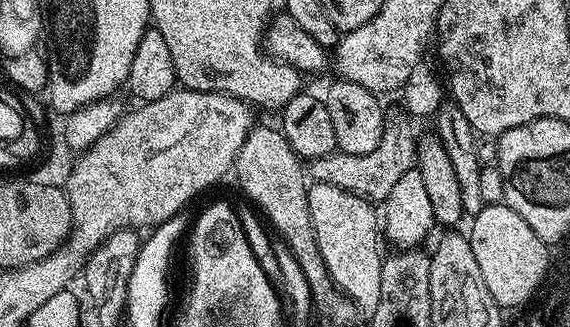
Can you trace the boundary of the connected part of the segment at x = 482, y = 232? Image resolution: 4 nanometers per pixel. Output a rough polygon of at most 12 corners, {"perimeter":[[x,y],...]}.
{"perimeter":[[505,204],[472,218],[472,254],[495,304],[528,302],[551,268]]}

